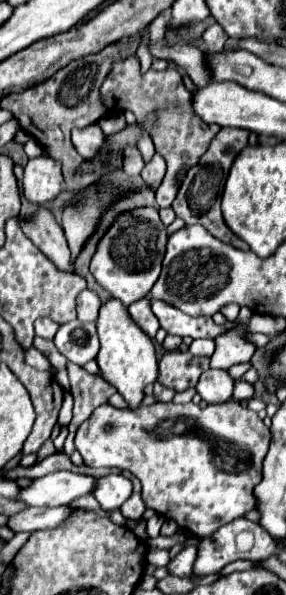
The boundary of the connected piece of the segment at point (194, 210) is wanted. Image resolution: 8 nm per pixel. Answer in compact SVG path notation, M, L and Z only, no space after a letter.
M222 128L208 152L198 160L196 166L192 166L180 186L180 192L176 196L176 200L172 202L172 208L176 212L178 218L182 218L186 224L200 224L204 226L208 232L212 232L212 236L216 236L218 240L226 242L226 244L232 244L240 250L248 250L248 246L238 240L238 236L234 236L230 232L230 228L226 226L226 222L222 220L222 212L220 212L220 198L222 198L222 190L224 190L224 182L226 182L226 176L228 176L228 170L234 162L234 158L244 150L244 146L248 146L248 138L250 138L250 132L248 130L238 130L238 128Z

